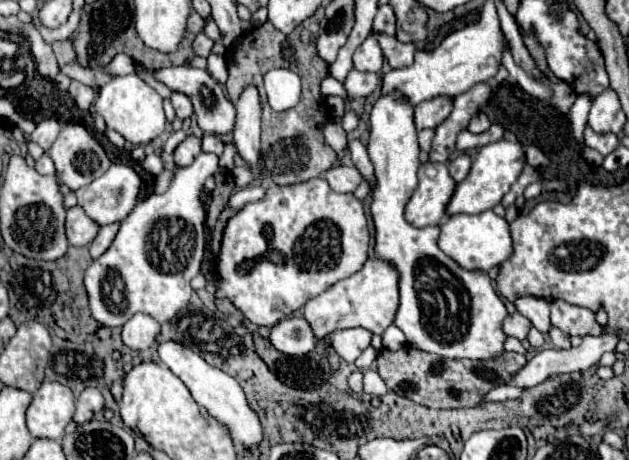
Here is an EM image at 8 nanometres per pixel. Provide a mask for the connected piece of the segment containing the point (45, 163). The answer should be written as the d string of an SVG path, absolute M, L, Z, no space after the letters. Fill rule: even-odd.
M45 152L39 160L35 160L35 170L39 172L39 174L49 174L49 176L53 176L55 174L55 168L53 168L53 162L51 162L51 156Z

